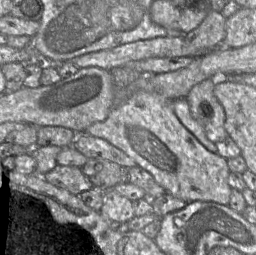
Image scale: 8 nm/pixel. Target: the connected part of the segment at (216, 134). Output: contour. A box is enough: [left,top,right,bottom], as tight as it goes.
[185,78,228,143]

